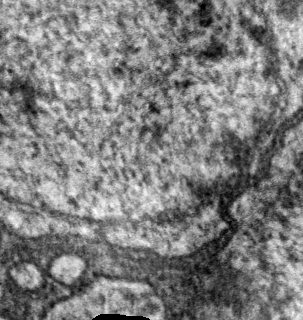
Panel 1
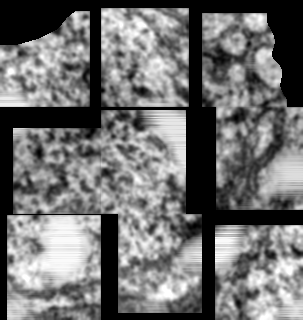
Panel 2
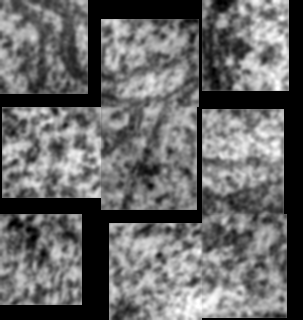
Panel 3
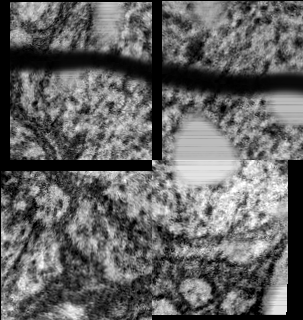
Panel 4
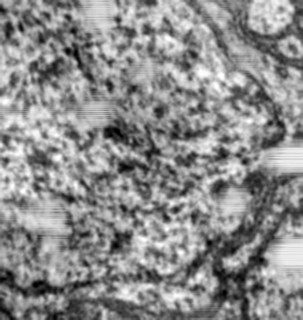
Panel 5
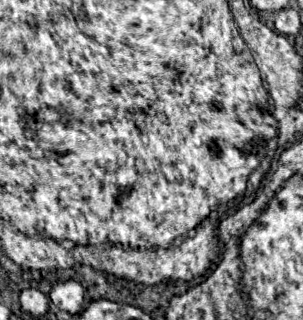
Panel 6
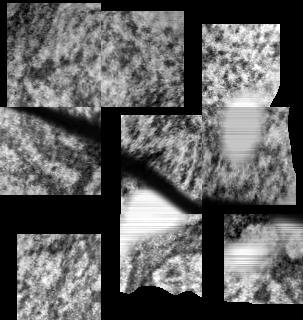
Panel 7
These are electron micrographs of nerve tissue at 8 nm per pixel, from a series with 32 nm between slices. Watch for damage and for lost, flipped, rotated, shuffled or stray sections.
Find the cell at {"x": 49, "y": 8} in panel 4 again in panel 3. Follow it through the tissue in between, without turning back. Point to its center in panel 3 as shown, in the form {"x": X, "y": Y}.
{"x": 108, "y": 109}

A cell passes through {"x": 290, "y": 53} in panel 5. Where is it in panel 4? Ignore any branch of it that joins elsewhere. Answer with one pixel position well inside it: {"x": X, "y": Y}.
{"x": 17, "y": 38}

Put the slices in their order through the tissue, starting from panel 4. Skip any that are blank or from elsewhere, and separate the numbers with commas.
4, 1, 2, 7, 5, 6, 3

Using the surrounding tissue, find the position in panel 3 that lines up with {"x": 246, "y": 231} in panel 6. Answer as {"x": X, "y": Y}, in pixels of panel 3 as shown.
{"x": 36, "y": 27}

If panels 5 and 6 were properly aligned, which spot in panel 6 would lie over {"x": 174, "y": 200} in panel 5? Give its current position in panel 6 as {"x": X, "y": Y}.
{"x": 169, "y": 152}

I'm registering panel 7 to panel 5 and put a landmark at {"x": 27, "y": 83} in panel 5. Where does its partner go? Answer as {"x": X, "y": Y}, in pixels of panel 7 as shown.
{"x": 225, "y": 63}

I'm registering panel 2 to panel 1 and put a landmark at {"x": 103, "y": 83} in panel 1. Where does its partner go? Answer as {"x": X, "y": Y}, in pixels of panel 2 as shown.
{"x": 76, "y": 167}

